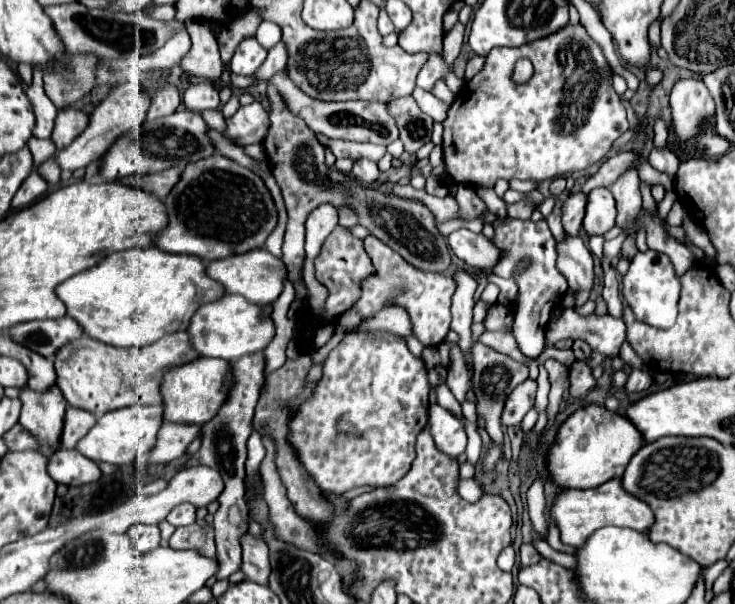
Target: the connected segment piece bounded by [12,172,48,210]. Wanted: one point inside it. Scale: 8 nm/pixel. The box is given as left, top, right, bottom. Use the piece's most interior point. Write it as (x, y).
(34, 186)

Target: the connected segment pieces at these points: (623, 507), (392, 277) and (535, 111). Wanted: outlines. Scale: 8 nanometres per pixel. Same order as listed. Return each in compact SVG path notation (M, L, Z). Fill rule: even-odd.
M614 478L610 482L604 482L598 488L590 488L590 490L560 492L552 502L550 516L556 520L556 524L560 528L562 542L570 544L570 546L576 546L576 548L584 546L586 540L596 530L600 530L604 526L622 526L622 528L632 528L632 530L638 530L638 532L646 532L654 524L652 508L644 500L626 492L620 478Z
M376 236L364 238L364 250L372 260L374 274L366 276L360 284L360 298L354 302L352 310L356 310L362 318L370 318L378 314L388 304L402 306L412 322L412 334L424 346L438 346L450 330L450 294L454 294L454 280L444 274L424 272L404 262L404 258L386 246Z
M568 24L566 30L520 48L492 50L486 56L482 72L468 80L458 92L454 104L448 110L448 118L442 124L446 172L456 184L464 184L474 190L494 188L498 178L542 182L590 168L592 164L600 162L608 154L612 142L628 130L624 104L612 88L612 68L608 66L602 50L590 40L580 24ZM518 58L528 58L534 66L532 78L524 84L516 84L512 80Z

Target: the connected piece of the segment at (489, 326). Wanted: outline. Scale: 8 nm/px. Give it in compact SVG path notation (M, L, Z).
M494 304L486 308L486 318L484 318L486 330L510 330L510 322L512 322L512 312L506 306Z

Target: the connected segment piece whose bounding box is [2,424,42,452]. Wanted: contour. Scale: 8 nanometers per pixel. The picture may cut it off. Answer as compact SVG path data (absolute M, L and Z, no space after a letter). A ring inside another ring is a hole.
M20 424L12 426L12 430L6 432L2 438L4 438L10 452L14 452L14 450L40 450L42 448L38 438L32 436L30 432L26 432Z

